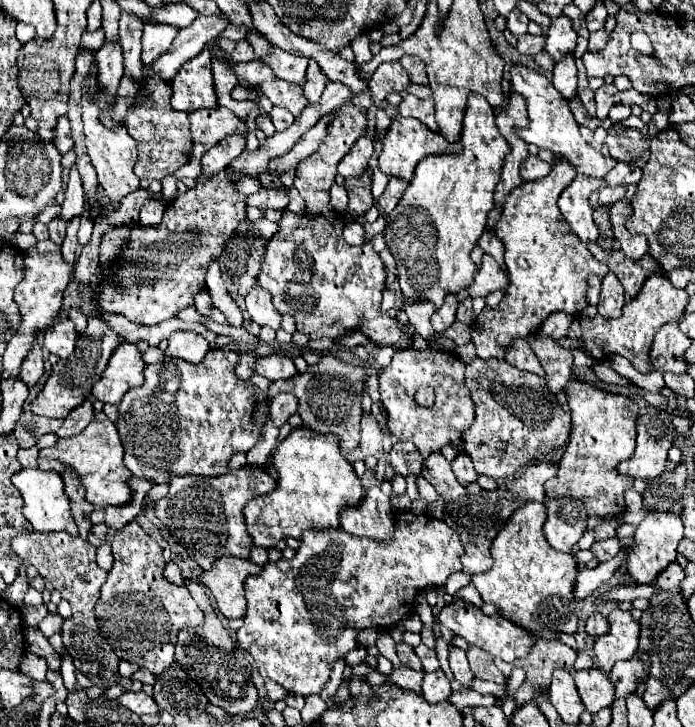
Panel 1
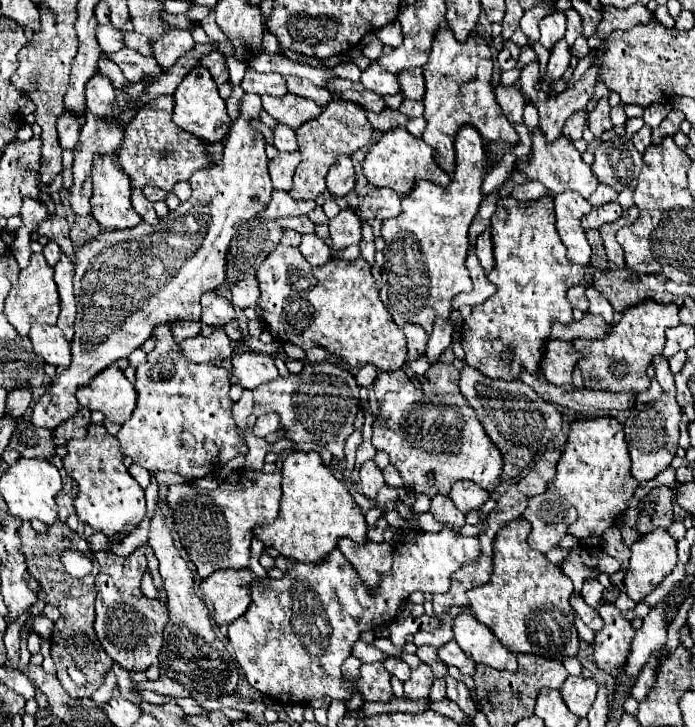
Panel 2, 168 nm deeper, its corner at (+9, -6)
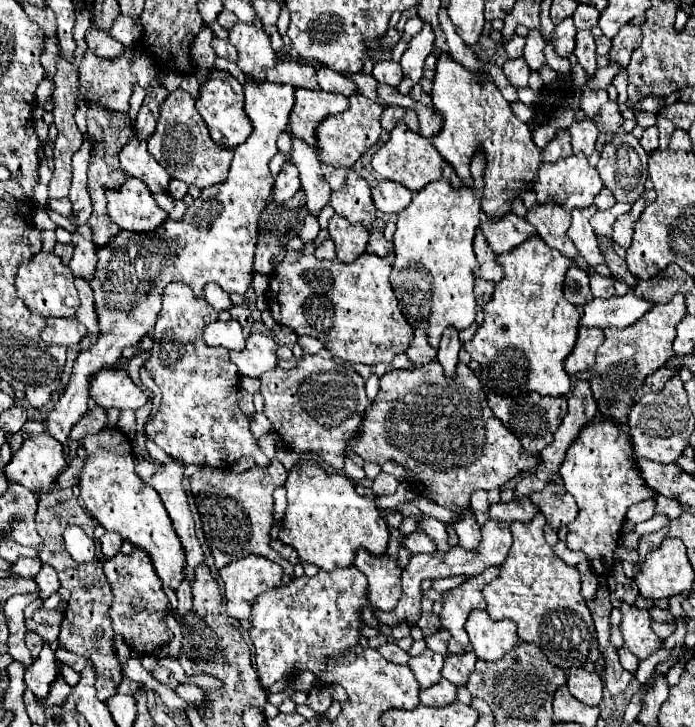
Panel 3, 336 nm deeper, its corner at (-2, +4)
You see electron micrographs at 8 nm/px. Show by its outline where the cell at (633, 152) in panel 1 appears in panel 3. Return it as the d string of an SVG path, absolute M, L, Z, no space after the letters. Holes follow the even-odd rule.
M619 131L605 145L605 149L601 153L601 159L597 163L597 171L599 171L599 177L601 177L603 185L615 195L617 201L635 203L643 195L645 181L649 177L649 173L647 173L647 153L631 133Z

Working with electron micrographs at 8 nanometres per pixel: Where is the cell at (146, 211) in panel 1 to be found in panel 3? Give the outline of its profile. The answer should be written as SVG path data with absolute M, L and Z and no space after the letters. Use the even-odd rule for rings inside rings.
M131 137L129 145L121 151L119 161L121 161L121 169L127 175L141 179L149 187L151 195L155 197L157 205L163 211L169 213L175 207L175 199L169 193L171 177L167 177L167 171L163 171L161 165L147 153L145 143L139 143L137 137Z

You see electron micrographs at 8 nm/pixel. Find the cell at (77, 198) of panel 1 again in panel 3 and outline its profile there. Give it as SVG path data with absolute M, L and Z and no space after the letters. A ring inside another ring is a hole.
M73 235L73 259L69 263L75 277L81 277L85 281L91 281L95 275L95 245L89 239L83 239L79 235Z

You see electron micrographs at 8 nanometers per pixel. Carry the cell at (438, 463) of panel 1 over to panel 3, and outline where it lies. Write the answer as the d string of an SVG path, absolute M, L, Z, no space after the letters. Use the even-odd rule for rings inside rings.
M471 509L463 511L463 519L455 523L455 531L459 535L459 545L463 549L479 549L479 541L481 541L481 533L479 533L479 525L471 513Z

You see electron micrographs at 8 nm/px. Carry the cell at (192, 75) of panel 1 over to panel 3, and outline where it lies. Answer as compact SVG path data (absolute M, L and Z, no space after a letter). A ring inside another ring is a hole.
M213 71L209 81L201 83L201 97L197 99L197 111L201 113L209 133L211 133L211 139L225 147L225 149L235 149L237 145L241 145L253 131L253 125L251 125L251 119L247 119L247 113L243 109L245 105L245 93L243 93L243 85L231 77L229 73L223 73L223 71Z

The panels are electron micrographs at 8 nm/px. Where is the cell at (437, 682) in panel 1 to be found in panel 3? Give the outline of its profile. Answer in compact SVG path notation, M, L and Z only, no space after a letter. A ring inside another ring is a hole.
M423 651L417 657L409 659L409 669L413 671L415 679L419 681L419 685L431 687L441 679L441 667L443 667L443 655L433 653L433 651Z

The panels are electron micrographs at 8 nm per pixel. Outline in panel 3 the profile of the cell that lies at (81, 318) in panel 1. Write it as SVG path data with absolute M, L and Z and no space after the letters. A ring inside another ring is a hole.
M81 279L75 281L77 285L77 291L81 295L81 307L77 311L77 319L89 329L89 333L85 335L85 339L79 343L79 351L91 347L95 341L97 341L97 335L99 335L99 321L97 321L97 313L95 313L95 303L93 303L93 291L87 283L83 283Z

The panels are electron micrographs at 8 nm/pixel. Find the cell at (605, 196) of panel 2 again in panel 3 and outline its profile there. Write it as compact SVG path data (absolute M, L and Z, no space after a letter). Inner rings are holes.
M601 189L601 193L595 197L595 201L593 201L593 205L599 209L599 211L605 211L605 209L611 209L613 205L615 205L617 201L615 201L615 197L613 197L613 193L609 191L609 189Z

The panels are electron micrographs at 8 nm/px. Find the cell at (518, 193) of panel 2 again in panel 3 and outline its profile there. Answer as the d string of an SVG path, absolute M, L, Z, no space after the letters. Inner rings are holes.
M545 203L537 205L537 209L531 209L527 213L527 221L537 229L539 237L553 249L557 249L561 255L569 257L579 269L589 271L587 261L583 261L581 253L575 249L573 241L567 235L567 229L571 225L571 215L559 207L557 203Z

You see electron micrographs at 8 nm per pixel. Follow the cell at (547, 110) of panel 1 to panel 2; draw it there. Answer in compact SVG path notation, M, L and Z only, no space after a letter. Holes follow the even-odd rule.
M536 127L532 131L530 159L518 159L518 169L522 169L528 175L528 179L544 183L552 195L558 195L558 193L564 193L570 189L570 191L578 191L582 197L588 199L598 185L596 175L592 175L590 165L586 165L582 161L582 155L574 147L574 143L564 135L560 135L560 139L556 139L556 143L548 143L544 139L544 135L540 135L540 127Z

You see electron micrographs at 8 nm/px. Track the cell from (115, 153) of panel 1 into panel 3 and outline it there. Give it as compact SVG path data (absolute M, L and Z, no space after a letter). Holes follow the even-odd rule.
M129 177L123 187L107 189L109 217L131 233L155 233L167 219L167 213L157 207L147 185L141 179Z

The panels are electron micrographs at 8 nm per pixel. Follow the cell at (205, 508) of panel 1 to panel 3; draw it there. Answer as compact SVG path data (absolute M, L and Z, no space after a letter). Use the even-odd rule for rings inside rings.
M273 461L269 467L251 467L237 475L211 473L207 469L201 469L191 477L191 491L195 495L205 539L211 547L217 569L249 555L261 555L269 561L279 563L291 579L295 577L293 565L269 547L269 531L273 527L273 489L285 485L285 479L287 471L279 461Z

